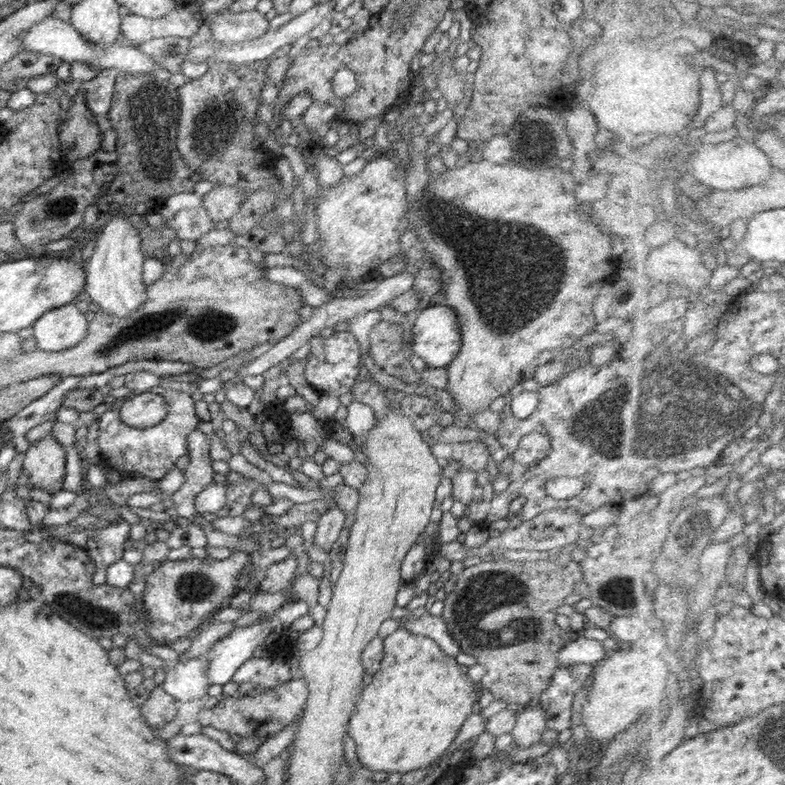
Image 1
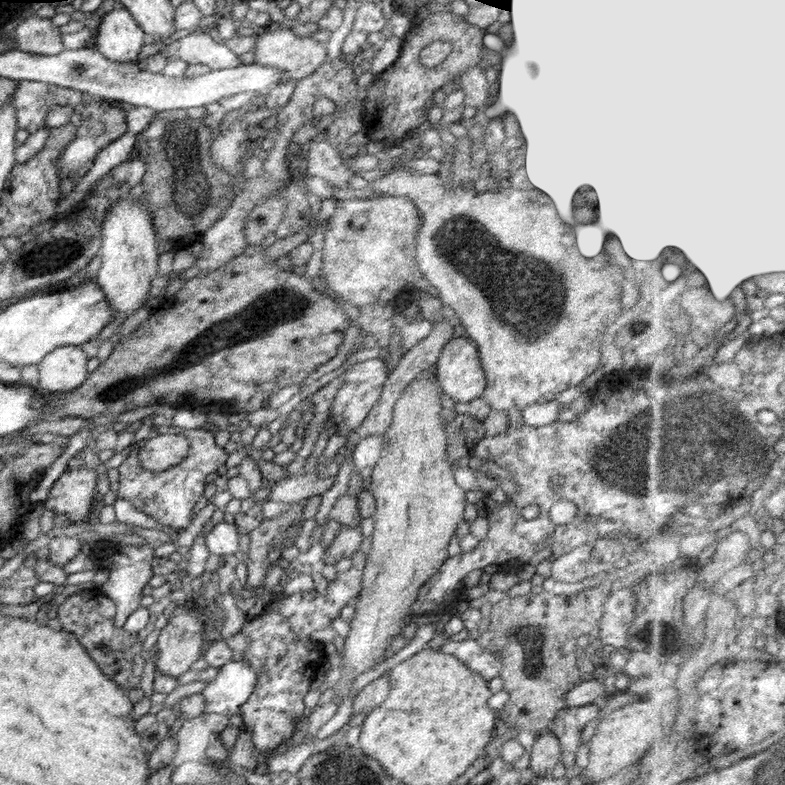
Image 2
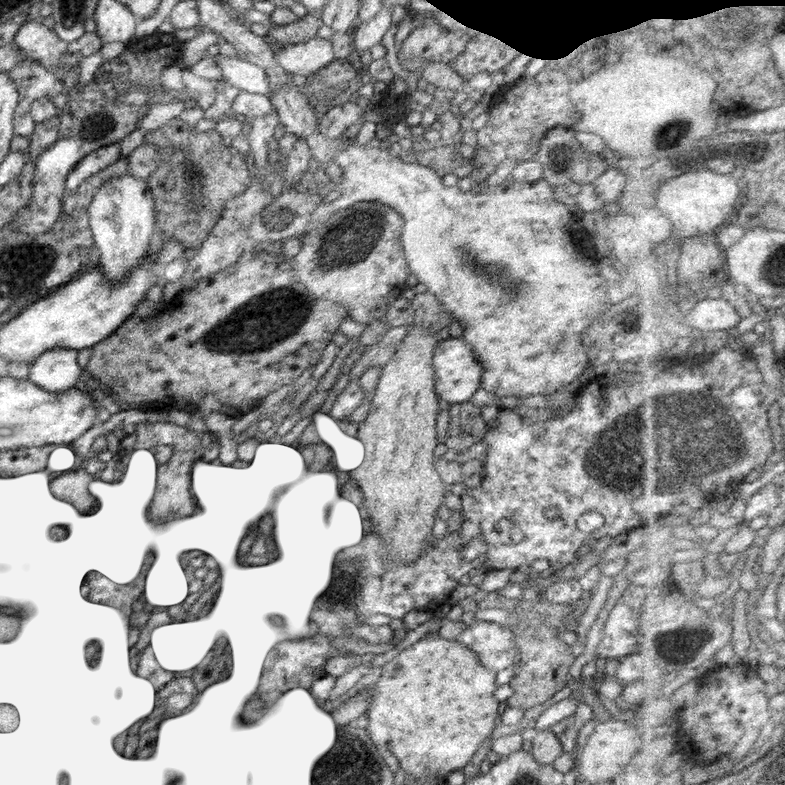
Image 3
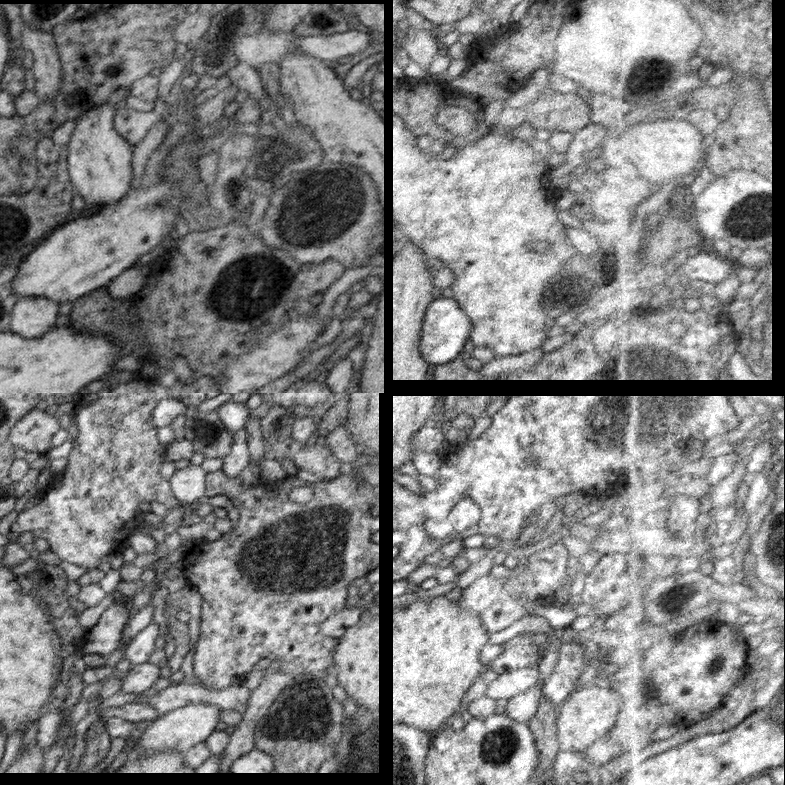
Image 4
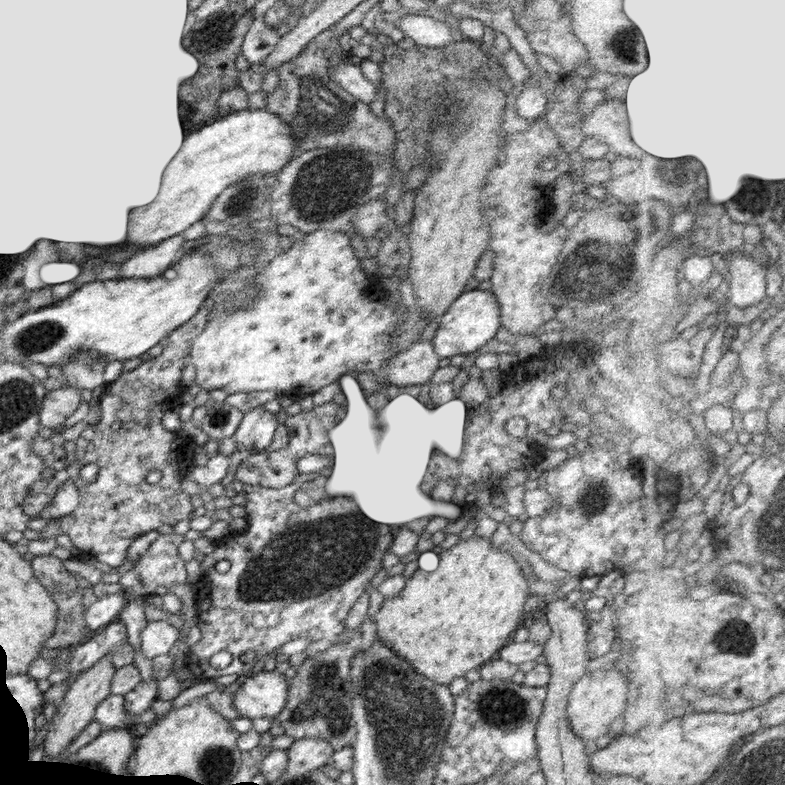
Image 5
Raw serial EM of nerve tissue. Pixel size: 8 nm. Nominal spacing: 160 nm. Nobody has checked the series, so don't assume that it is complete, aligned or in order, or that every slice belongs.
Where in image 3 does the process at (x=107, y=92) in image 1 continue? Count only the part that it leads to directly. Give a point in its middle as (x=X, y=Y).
(x=92, y=164)

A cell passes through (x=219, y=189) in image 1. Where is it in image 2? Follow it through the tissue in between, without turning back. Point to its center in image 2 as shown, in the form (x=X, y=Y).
(x=261, y=223)

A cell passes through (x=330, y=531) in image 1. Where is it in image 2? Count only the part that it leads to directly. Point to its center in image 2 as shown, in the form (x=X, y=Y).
(x=349, y=540)

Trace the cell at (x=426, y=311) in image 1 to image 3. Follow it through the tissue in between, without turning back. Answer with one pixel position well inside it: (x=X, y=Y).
(x=459, y=375)

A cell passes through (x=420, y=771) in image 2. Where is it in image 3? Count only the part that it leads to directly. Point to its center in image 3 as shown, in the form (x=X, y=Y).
(x=433, y=708)

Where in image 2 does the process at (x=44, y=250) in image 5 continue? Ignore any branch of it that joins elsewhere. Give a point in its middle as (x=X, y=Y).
(x=64, y=369)

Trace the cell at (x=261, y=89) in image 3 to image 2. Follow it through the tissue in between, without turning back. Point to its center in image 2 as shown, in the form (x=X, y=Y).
(x=199, y=49)

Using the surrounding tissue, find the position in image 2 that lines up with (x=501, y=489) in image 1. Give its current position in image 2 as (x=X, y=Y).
(x=532, y=525)

